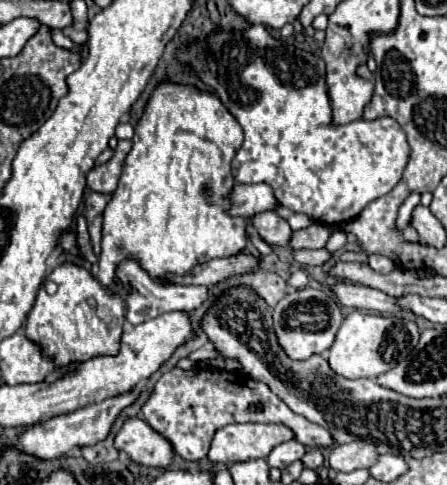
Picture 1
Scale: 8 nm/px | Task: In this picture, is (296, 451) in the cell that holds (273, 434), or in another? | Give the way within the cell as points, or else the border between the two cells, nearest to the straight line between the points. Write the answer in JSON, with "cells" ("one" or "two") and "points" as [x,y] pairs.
{"cells":"two","points":[[266,458],[269,456],[269,453],[271,453],[271,451],[277,445],[279,445],[279,443],[284,443],[285,441],[292,441],[295,438]]}

